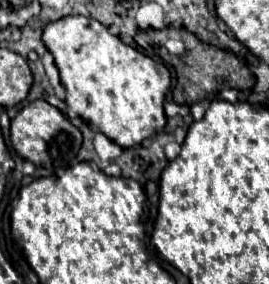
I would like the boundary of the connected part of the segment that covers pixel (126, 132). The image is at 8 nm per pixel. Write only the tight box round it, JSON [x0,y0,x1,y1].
[42,16,172,148]

